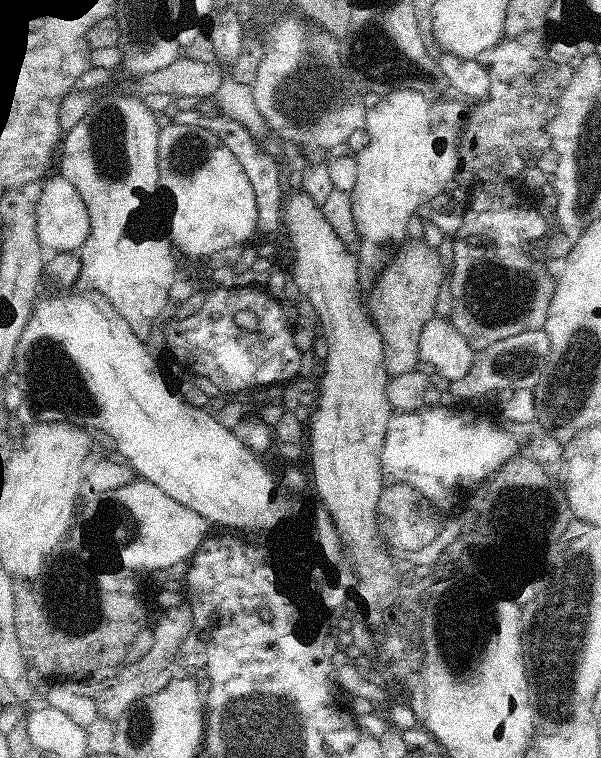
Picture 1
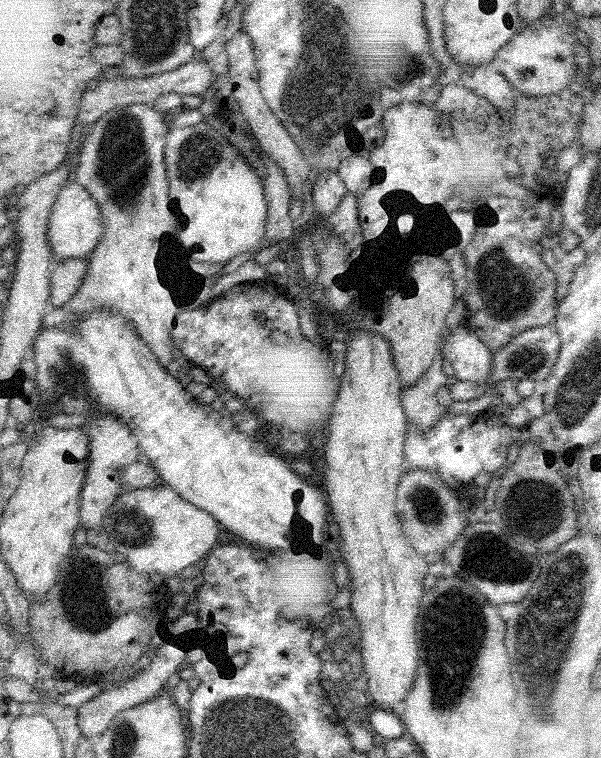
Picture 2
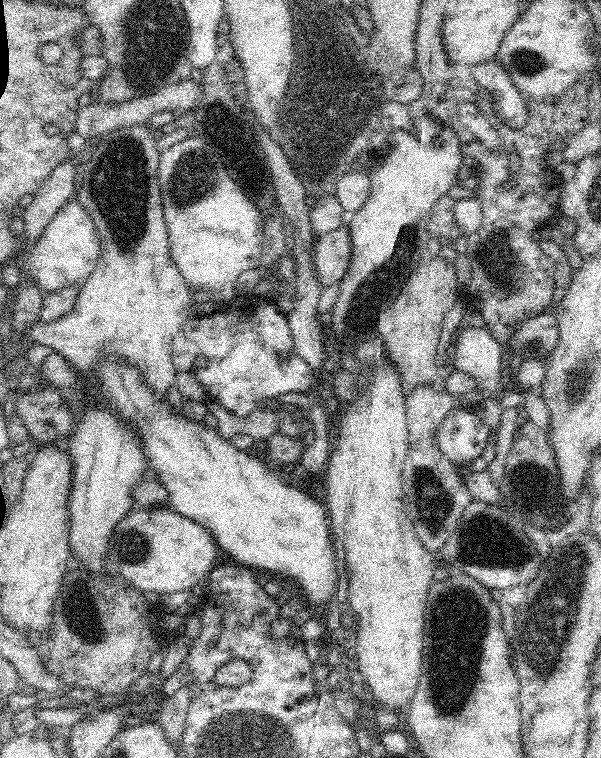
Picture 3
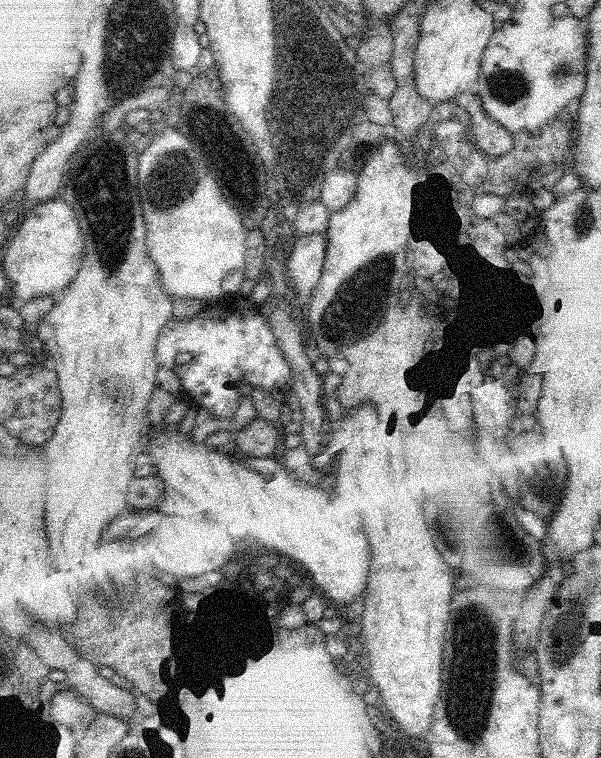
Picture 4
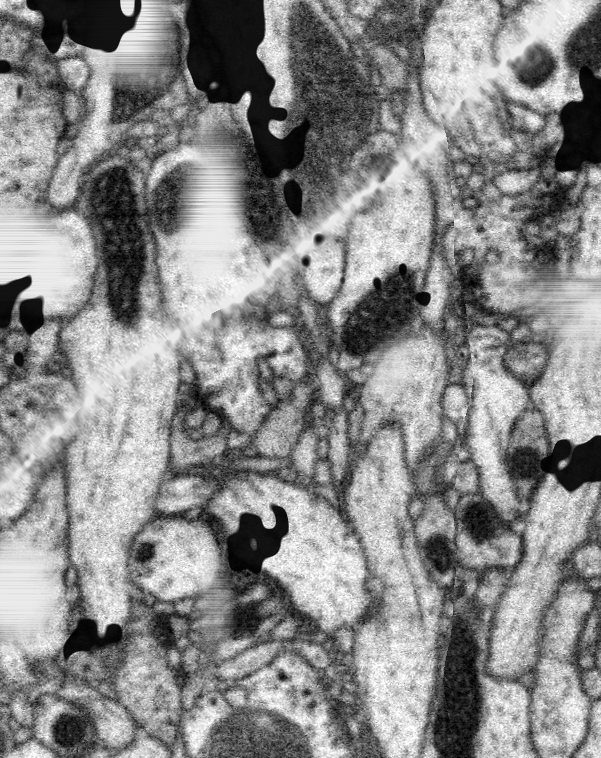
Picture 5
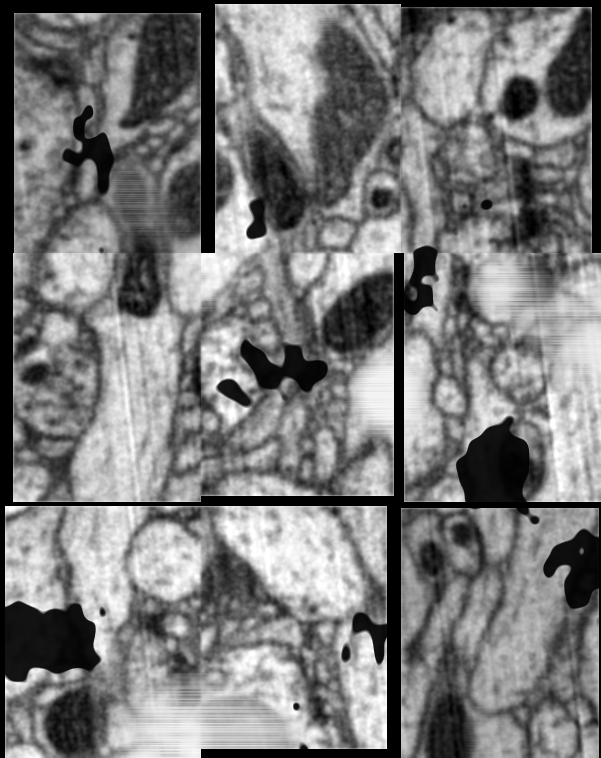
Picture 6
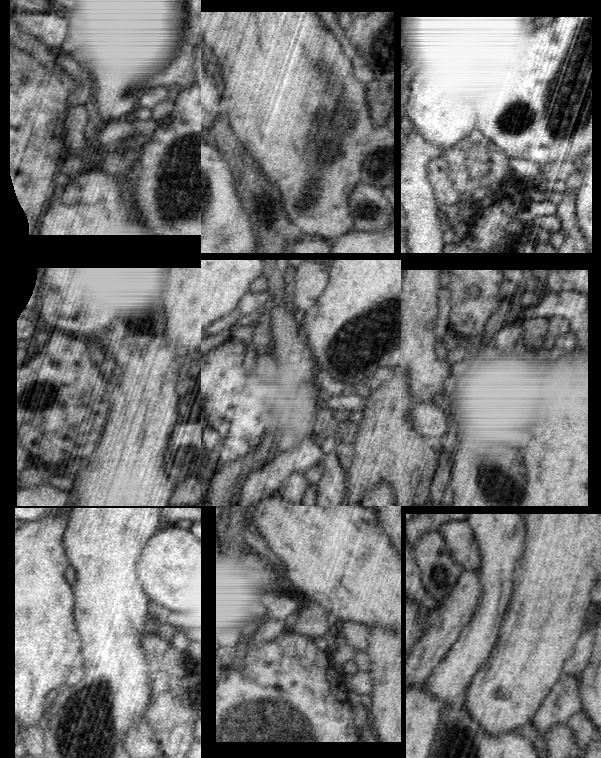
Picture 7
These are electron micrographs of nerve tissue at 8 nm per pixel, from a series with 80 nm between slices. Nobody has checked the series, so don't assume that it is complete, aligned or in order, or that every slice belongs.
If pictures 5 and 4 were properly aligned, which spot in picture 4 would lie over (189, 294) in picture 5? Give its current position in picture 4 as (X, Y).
(175, 282)

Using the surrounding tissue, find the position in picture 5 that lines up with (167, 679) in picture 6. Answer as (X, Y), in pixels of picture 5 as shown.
(170, 686)

